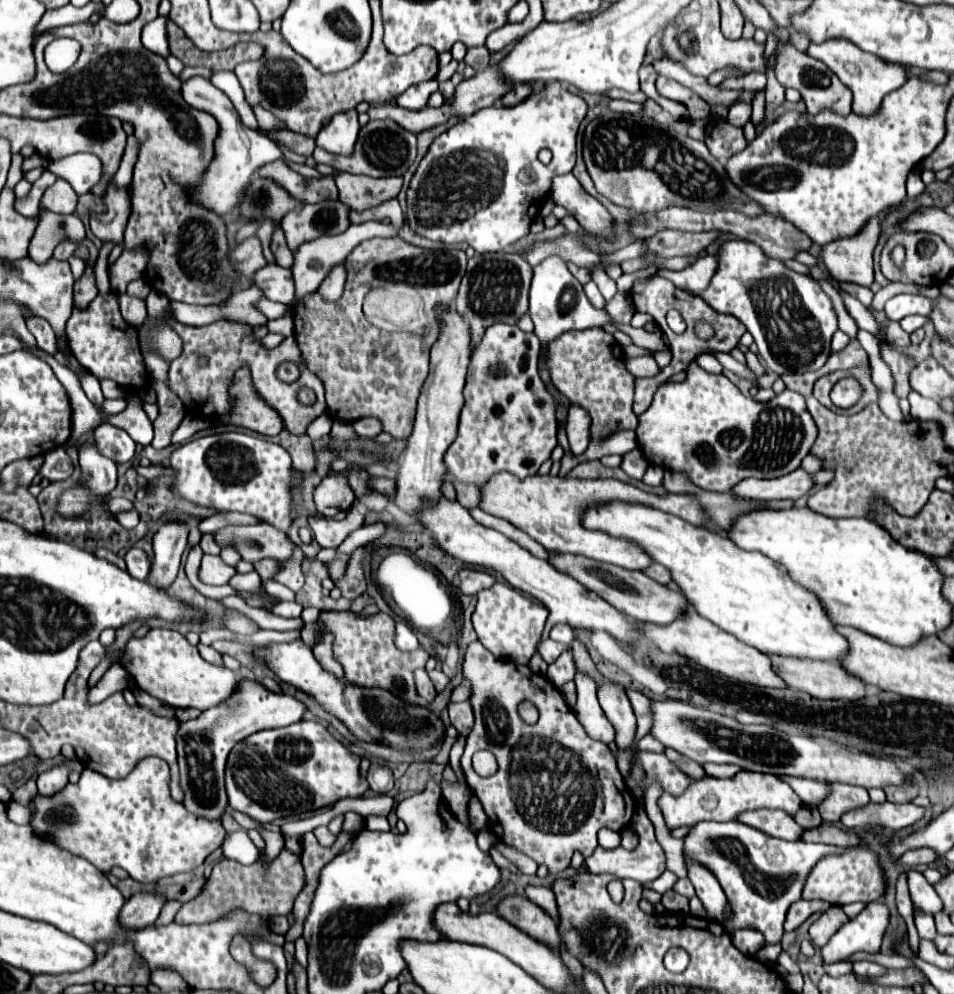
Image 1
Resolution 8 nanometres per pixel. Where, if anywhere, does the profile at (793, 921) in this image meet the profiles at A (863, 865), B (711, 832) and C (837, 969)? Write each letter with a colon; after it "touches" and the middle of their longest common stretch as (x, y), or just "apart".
A: touches (817, 899)
B: touches (786, 913)
C: apart

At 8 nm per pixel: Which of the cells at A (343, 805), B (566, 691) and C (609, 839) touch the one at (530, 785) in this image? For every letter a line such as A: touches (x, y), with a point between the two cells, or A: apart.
A: apart
B: touches (564, 699)
C: touches (607, 828)

